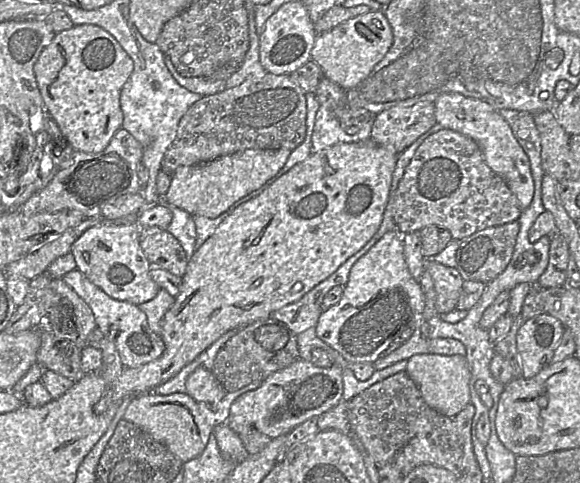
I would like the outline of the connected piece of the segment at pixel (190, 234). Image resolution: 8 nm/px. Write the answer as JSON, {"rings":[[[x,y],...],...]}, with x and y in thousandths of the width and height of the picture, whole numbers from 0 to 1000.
{"rings":[[[279,408],[271,422],[283,424],[295,439],[297,453],[286,476],[309,499],[328,534],[338,518],[338,468],[333,447],[322,437],[286,418]]]}

